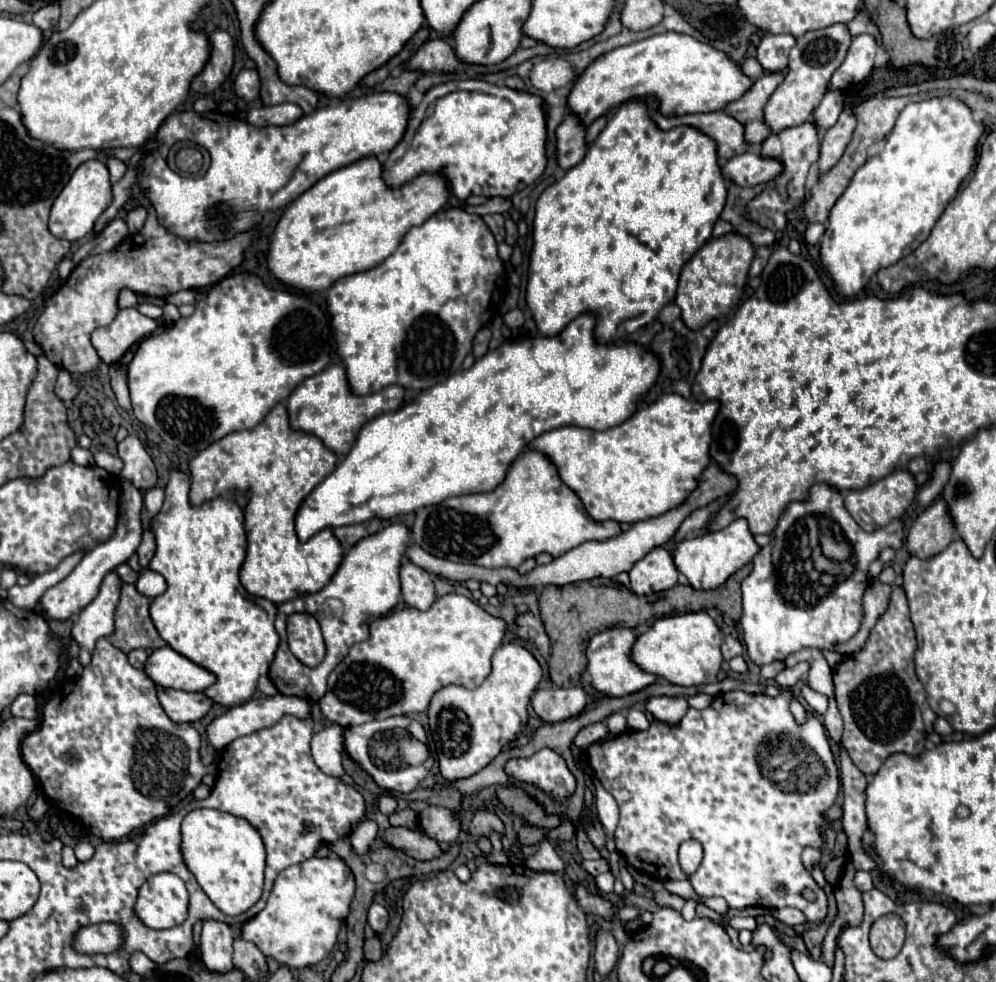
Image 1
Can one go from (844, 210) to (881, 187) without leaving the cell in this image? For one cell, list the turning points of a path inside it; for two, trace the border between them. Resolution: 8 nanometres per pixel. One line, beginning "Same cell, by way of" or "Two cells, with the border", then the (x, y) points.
Same cell, by way of (861, 200)

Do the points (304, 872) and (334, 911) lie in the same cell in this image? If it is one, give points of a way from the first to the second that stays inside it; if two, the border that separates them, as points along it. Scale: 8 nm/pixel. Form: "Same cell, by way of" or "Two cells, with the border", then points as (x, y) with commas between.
Same cell, by way of (324, 888)

